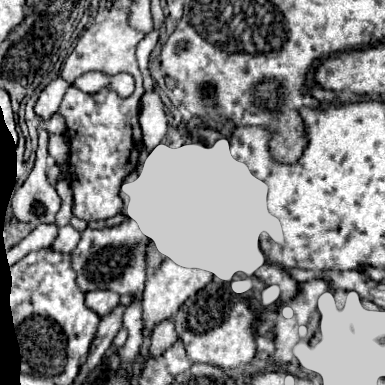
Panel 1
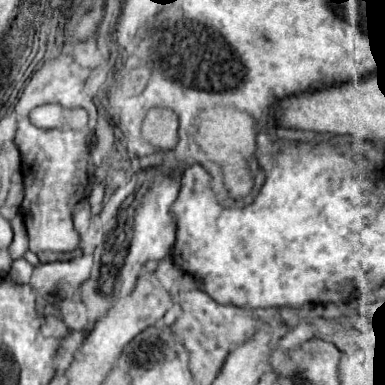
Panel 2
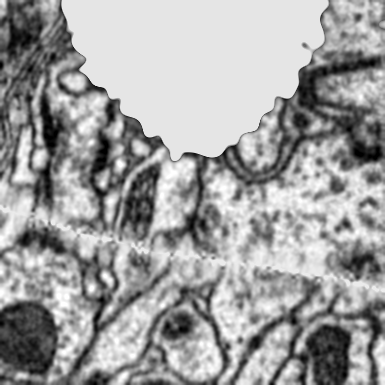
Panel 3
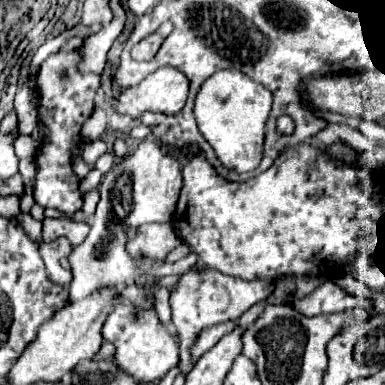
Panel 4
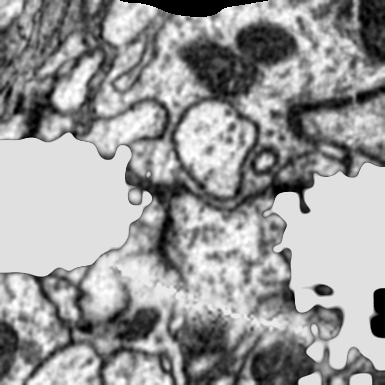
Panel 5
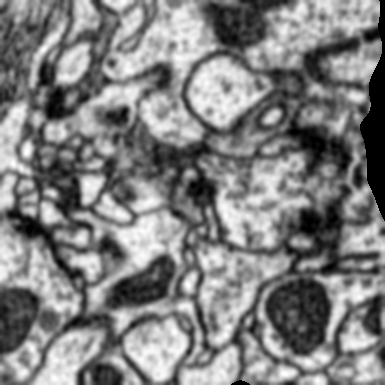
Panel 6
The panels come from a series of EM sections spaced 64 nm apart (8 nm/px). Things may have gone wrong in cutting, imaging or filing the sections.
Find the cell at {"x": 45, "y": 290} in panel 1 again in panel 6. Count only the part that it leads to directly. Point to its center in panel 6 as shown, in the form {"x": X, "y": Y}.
{"x": 15, "y": 298}

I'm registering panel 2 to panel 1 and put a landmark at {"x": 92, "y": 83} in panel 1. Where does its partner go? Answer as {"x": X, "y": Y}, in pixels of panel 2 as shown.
{"x": 47, "y": 118}

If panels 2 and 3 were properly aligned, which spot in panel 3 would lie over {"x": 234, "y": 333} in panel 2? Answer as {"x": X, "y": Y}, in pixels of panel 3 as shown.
{"x": 271, "y": 308}

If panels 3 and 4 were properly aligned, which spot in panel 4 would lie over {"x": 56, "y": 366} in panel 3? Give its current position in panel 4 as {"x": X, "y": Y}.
{"x": 14, "y": 354}

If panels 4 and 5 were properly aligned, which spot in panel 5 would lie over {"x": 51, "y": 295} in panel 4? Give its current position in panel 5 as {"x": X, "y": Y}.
{"x": 54, "y": 333}

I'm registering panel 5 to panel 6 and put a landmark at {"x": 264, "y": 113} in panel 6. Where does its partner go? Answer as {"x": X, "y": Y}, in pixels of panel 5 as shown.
{"x": 249, "y": 165}

